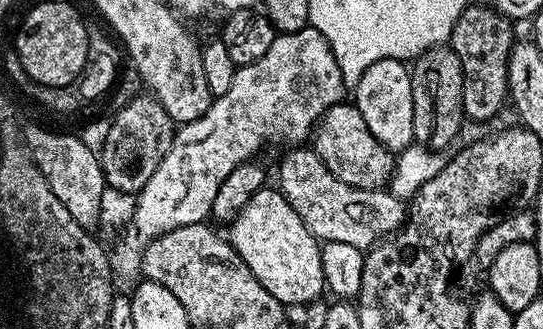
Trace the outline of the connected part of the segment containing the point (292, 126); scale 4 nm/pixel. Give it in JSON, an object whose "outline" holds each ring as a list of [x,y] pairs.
{"outline":[[[305,25],[299,31],[291,31],[289,33],[278,33],[277,39],[271,44],[271,48],[267,48],[267,53],[260,60],[255,60],[255,64],[247,64],[239,66],[235,72],[235,80],[231,80],[231,88],[227,88],[227,92],[223,92],[223,96],[213,99],[211,108],[207,108],[207,112],[203,116],[199,116],[199,120],[191,120],[184,123],[174,133],[171,148],[163,156],[163,160],[159,164],[159,168],[155,168],[155,172],[151,176],[151,180],[147,180],[147,184],[141,193],[136,195],[135,202],[137,207],[133,210],[133,215],[129,218],[129,227],[125,230],[125,235],[121,238],[121,243],[109,254],[109,267],[113,270],[114,275],[118,279],[133,278],[136,279],[141,272],[141,254],[149,247],[149,243],[154,242],[159,236],[163,236],[167,232],[171,232],[175,228],[183,228],[187,224],[195,224],[196,222],[205,222],[212,215],[213,205],[215,204],[215,196],[219,193],[219,184],[223,184],[223,180],[227,180],[227,176],[231,176],[231,172],[235,172],[235,168],[239,168],[239,164],[250,161],[257,153],[264,148],[268,142],[293,142],[289,144],[301,144],[301,142],[312,135],[316,125],[321,121],[321,117],[325,115],[332,106],[342,101],[343,92],[346,93],[347,87],[341,78],[341,69],[335,60],[335,56],[329,47],[329,41],[323,37],[315,27]]]}

